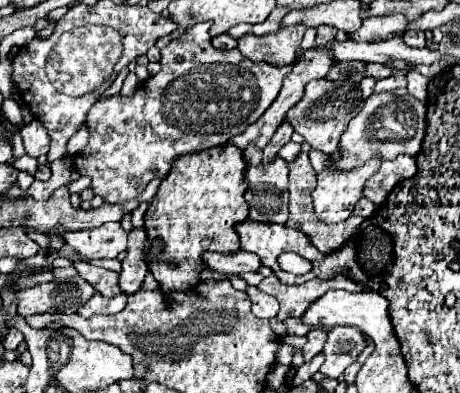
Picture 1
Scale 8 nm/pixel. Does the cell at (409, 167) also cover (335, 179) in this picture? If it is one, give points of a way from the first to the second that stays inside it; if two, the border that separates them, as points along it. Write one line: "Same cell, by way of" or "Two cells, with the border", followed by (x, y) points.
Two cells, with the border (363, 197), (367, 180), (381, 167), (382, 160)

